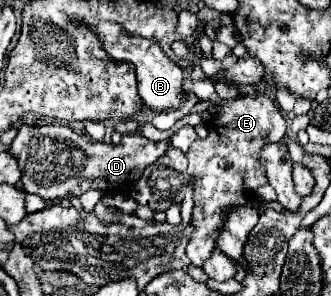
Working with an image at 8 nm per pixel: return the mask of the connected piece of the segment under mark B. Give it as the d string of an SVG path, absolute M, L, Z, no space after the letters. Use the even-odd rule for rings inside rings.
M98 22L96 26L90 26L90 30L102 40L102 48L108 56L114 60L130 60L136 66L136 80L138 80L138 94L144 100L148 108L154 108L158 112L168 108L178 108L184 94L182 94L182 68L172 62L160 48L156 40L130 36L120 24L114 22Z

